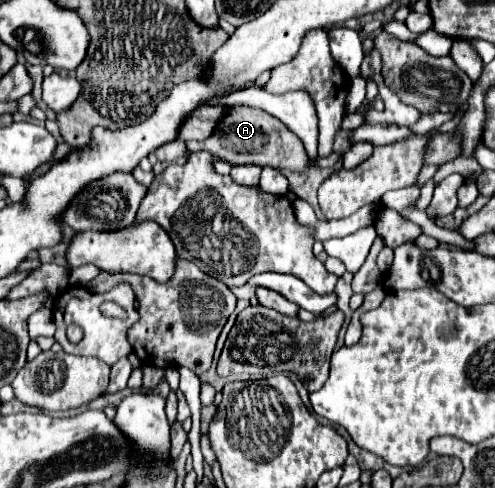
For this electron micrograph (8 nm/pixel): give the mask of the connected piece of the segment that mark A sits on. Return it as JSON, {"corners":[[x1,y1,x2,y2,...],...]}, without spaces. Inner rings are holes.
{"corners":[[230,106,220,118,218,126,210,134,210,138,202,142,188,142,188,150,206,150,212,156,218,156,230,164,256,164,256,166,272,166,272,168,288,168,288,170,304,170,306,166,331,168,340,159,341,154,333,152,325,158,317,158,314,162,308,160,302,140,284,128,280,120,270,116,264,110,250,106]]}

